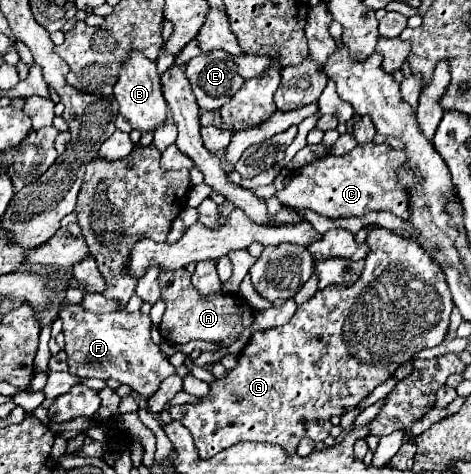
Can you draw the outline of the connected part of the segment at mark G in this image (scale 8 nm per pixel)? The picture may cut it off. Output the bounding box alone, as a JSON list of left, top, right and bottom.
[169,224,453,458]

